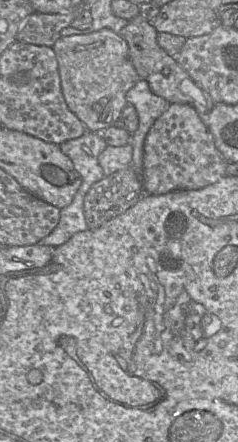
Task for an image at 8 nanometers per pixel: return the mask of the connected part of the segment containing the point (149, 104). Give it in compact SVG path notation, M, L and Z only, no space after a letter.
M139 79L136 84L126 92L125 96L127 104L135 107L139 117L138 128L132 135L130 134L130 142L128 142L128 144L133 148L130 167L141 176L145 137L156 119L168 109L170 103L164 98L154 94L150 90L148 83L143 79Z

